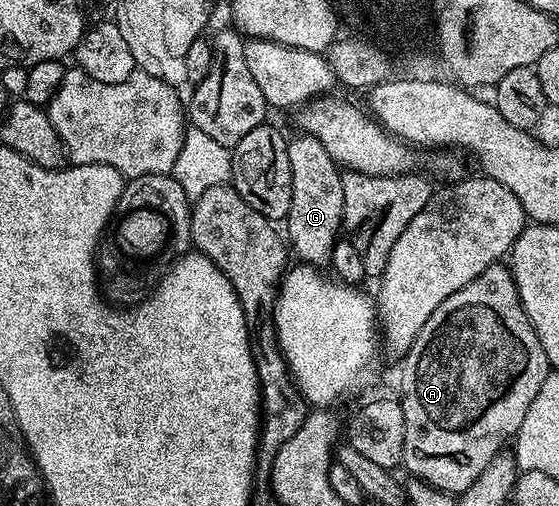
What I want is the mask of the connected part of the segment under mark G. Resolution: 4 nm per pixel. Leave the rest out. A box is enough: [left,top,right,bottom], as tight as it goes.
[286,133,344,265]

